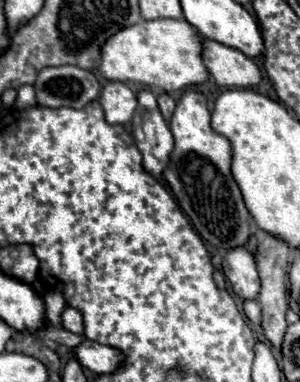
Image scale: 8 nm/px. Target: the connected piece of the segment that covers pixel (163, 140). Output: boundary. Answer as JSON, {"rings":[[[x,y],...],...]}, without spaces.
{"rings":[[[142,89],[136,97],[138,107],[132,121],[132,135],[144,157],[144,169],[164,183],[162,171],[168,165],[168,155],[174,147],[174,139],[158,109],[156,95],[148,89]]]}

